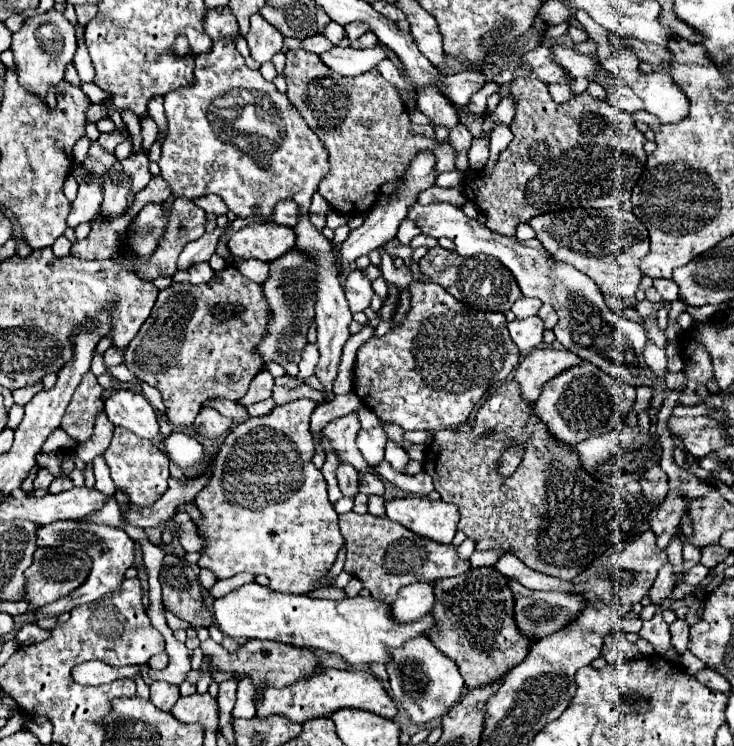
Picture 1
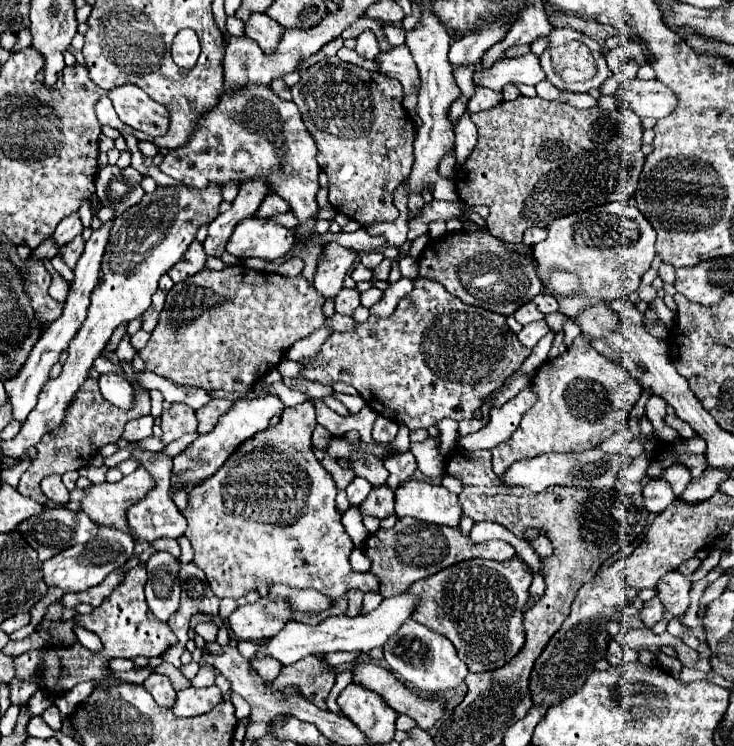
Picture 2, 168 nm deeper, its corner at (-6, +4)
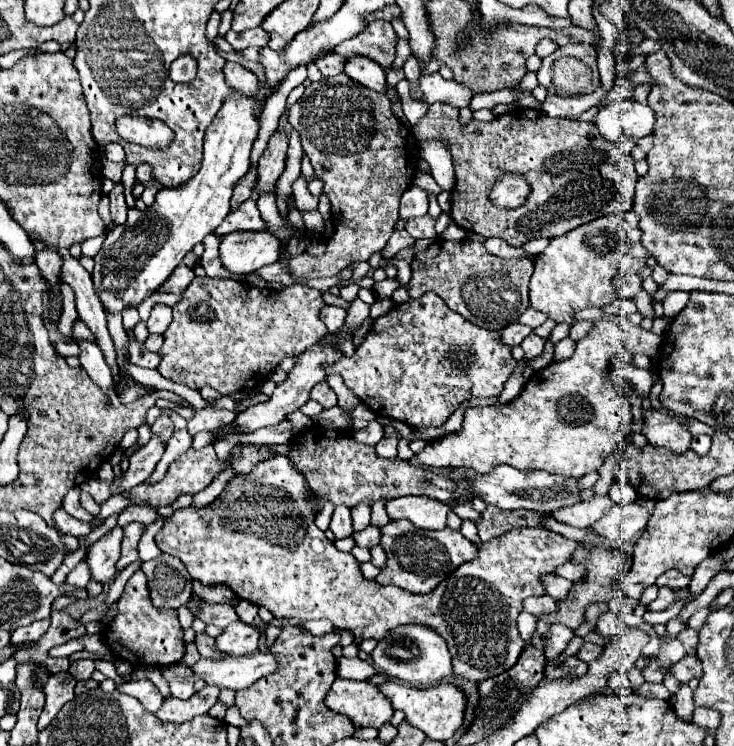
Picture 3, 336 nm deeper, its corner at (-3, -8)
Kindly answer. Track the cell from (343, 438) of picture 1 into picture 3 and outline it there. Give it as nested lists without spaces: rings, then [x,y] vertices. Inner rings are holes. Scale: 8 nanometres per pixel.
[[[359,504],[359,508],[355,508],[355,512],[351,512],[351,520],[353,520],[355,532],[367,528],[369,520],[371,520],[371,508],[367,504]]]

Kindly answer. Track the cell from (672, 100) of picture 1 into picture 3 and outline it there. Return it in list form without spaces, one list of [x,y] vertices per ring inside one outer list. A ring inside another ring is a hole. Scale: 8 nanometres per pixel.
[[[621,100],[603,106],[597,112],[593,124],[609,142],[619,142],[621,138],[639,140],[653,132],[655,112],[637,100]]]

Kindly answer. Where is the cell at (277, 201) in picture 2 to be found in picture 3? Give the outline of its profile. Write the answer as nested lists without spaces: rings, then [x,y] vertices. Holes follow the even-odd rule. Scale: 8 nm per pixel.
[[[253,198],[245,200],[237,210],[231,210],[227,218],[221,222],[219,228],[215,228],[215,236],[225,236],[235,230],[265,230],[265,222],[257,210],[257,204]]]

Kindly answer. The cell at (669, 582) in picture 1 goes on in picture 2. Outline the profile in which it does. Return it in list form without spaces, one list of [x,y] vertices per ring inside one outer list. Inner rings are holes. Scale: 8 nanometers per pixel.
[[[654,596],[654,598],[648,600],[648,602],[644,604],[644,608],[640,610],[640,614],[642,614],[642,622],[644,622],[648,628],[652,628],[656,622],[660,622],[660,620],[664,618],[664,612],[666,612],[664,604],[660,602],[658,596]]]

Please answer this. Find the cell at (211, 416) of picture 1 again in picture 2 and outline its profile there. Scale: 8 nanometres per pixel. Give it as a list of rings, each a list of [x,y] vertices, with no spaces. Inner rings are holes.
[[[212,400],[204,408],[196,410],[196,416],[198,416],[198,432],[200,434],[206,434],[206,432],[214,430],[214,426],[218,424],[218,418],[222,414],[226,414],[230,408],[232,408],[232,402],[230,400]]]

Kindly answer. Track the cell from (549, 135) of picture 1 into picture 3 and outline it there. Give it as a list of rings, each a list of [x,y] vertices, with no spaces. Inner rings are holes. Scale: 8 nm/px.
[[[431,104],[429,112],[417,122],[417,126],[411,128],[419,142],[427,140],[443,140],[453,158],[457,182],[451,190],[451,218],[457,226],[465,228],[467,232],[481,234],[485,238],[497,236],[503,238],[509,246],[521,248],[525,242],[535,238],[555,238],[563,236],[569,230],[587,224],[595,218],[601,218],[605,214],[625,214],[633,206],[633,194],[637,184],[637,174],[633,168],[631,148],[635,146],[633,140],[625,140],[619,144],[607,144],[595,132],[595,126],[591,122],[571,122],[565,118],[549,118],[541,110],[529,110],[529,108],[515,108],[503,116],[499,116],[493,122],[459,122],[459,112],[451,104]],[[499,172],[519,172],[525,174],[527,182],[531,184],[531,196],[521,208],[515,210],[499,210],[493,208],[489,202],[489,190],[491,182],[499,176]]]

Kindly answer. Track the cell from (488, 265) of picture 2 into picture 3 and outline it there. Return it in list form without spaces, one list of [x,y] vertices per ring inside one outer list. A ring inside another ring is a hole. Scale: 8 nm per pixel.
[[[437,238],[413,256],[411,270],[413,274],[407,284],[411,298],[419,298],[433,290],[453,312],[479,328],[503,330],[507,324],[517,322],[529,306],[529,278],[533,274],[533,262],[529,258],[505,260],[493,256],[481,242],[469,238],[461,242]]]

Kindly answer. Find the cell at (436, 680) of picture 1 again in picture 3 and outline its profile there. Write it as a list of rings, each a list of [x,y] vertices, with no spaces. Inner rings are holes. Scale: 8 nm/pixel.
[[[403,624],[399,628],[395,628],[377,644],[377,648],[371,652],[371,656],[373,656],[375,666],[383,674],[387,674],[389,678],[403,680],[411,686],[429,688],[453,674],[451,656],[447,652],[445,640],[433,628],[423,626],[423,624]]]

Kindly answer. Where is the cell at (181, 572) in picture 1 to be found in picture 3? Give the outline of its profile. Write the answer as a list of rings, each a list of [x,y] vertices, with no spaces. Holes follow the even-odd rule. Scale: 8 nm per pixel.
[[[193,596],[189,600],[189,608],[195,614],[195,618],[201,618],[205,624],[215,624],[219,628],[227,628],[231,622],[241,620],[233,606],[229,606],[229,604],[207,604],[207,602],[199,600],[197,596]]]

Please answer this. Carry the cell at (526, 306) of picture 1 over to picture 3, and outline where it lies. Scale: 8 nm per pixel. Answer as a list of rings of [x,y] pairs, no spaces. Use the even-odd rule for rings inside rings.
[[[519,322],[509,324],[505,330],[501,330],[501,344],[509,346],[509,348],[511,348],[511,346],[517,346],[517,344],[521,344],[523,338],[529,336],[529,334],[531,334],[531,328],[527,328],[527,326],[519,324]]]

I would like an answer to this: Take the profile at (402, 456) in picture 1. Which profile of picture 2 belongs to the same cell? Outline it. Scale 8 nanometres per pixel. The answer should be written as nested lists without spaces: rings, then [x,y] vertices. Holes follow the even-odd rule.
[[[418,276],[418,278],[414,280],[414,290],[412,290],[408,296],[404,296],[404,298],[400,300],[400,304],[396,306],[396,310],[394,310],[392,316],[388,316],[388,318],[370,316],[366,322],[358,322],[356,328],[350,330],[350,332],[334,332],[334,334],[326,340],[326,344],[322,346],[322,350],[320,350],[320,354],[318,354],[316,358],[304,360],[304,364],[310,364],[310,368],[312,368],[314,364],[318,364],[318,362],[322,364],[322,360],[326,360],[326,368],[320,368],[320,370],[318,370],[318,368],[312,368],[312,370],[308,368],[308,370],[304,372],[304,378],[322,382],[322,384],[326,384],[326,386],[334,386],[336,382],[346,382],[346,384],[350,384],[350,386],[354,386],[354,388],[358,390],[358,394],[366,400],[366,406],[370,406],[376,414],[386,416],[386,418],[394,420],[394,422],[400,424],[400,426],[404,424],[404,426],[408,426],[410,430],[416,430],[416,428],[430,428],[430,426],[436,426],[442,418],[452,418],[452,420],[456,420],[456,422],[474,418],[474,414],[480,410],[482,402],[486,400],[486,396],[488,396],[492,390],[500,388],[500,386],[504,384],[504,380],[510,378],[510,376],[514,374],[514,370],[520,368],[520,364],[530,356],[530,352],[532,352],[532,350],[528,350],[526,346],[522,346],[522,344],[518,342],[516,334],[514,334],[514,332],[510,330],[510,326],[506,324],[506,316],[504,316],[504,314],[496,314],[496,312],[490,312],[490,310],[484,310],[484,308],[478,308],[478,306],[468,306],[468,304],[464,304],[462,300],[456,300],[456,296],[450,296],[442,284]]]

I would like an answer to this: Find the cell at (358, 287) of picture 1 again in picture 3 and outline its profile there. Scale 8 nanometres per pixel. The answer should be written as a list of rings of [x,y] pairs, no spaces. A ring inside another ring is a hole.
[[[323,306],[323,308],[319,310],[319,318],[323,320],[323,324],[327,326],[329,332],[339,330],[339,328],[343,326],[345,316],[347,316],[347,312],[345,312],[343,308],[339,308],[339,306]]]

